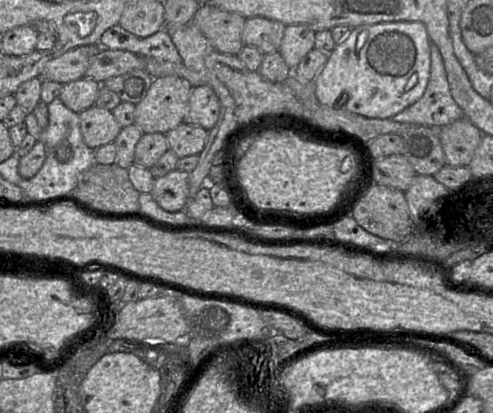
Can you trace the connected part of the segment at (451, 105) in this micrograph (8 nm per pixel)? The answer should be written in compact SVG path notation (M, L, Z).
M431 41L430 62L430 77L423 96L390 119L440 129L464 118L463 110L451 95L441 53Z

